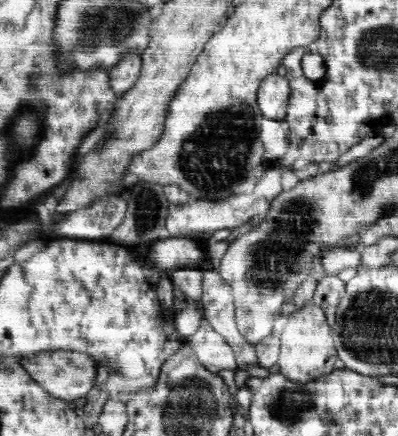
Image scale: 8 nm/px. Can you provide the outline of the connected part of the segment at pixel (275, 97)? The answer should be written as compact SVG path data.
M275 72L265 77L258 86L258 109L265 119L283 121L288 108L289 95L289 81Z

